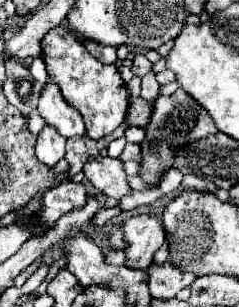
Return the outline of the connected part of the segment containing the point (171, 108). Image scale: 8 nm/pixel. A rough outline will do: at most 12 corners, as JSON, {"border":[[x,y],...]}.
{"border":[[176,91],[144,125],[138,177],[156,185],[184,145],[216,133],[212,117]]}

